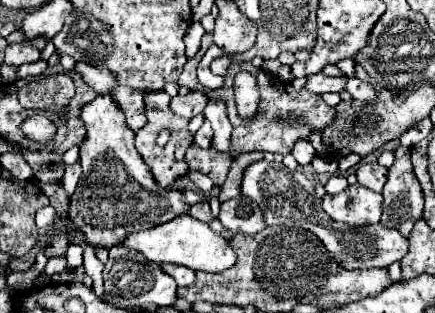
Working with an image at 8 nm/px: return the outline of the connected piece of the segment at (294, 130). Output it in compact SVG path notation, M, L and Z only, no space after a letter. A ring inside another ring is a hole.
M200 55L194 57L194 59L188 59L188 63L184 65L184 71L178 79L178 85L186 85L188 89L200 89L204 93L214 93L212 97L220 97L226 101L226 107L228 107L228 118L234 125L234 133L232 133L232 153L234 157L238 157L240 153L250 153L250 151L270 151L270 153L280 153L280 155L286 155L292 151L292 145L300 139L310 139L310 133L312 131L324 131L334 119L336 119L336 109L326 105L322 101L320 95L308 91L308 89L292 89L290 85L282 83L278 77L274 77L272 73L266 73L264 69L258 69L254 67L252 63L234 63L230 69L228 69L228 75L224 79L224 85L216 91L212 89L206 89L198 83L196 79L196 67L200 63ZM240 69L246 69L250 71L252 75L258 77L258 83L260 83L260 95L262 95L262 101L260 101L260 111L256 115L256 119L252 123L242 123L242 119L238 117L236 113L236 103L234 99L233 80L234 75L240 71Z

